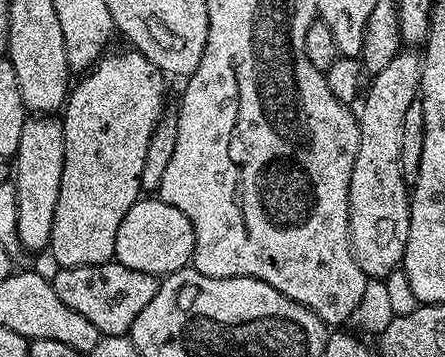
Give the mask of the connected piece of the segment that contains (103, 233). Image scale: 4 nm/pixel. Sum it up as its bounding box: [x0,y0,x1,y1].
[48,49,165,268]

